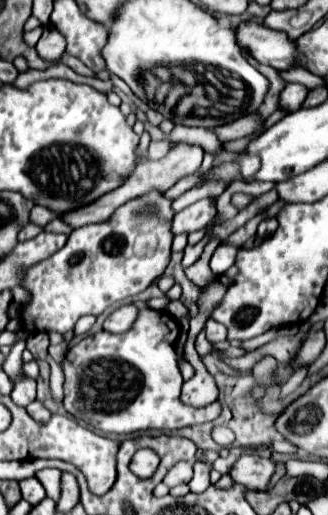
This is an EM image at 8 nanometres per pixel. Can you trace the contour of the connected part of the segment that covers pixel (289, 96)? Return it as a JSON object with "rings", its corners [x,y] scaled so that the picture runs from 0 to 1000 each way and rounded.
{"rings":[[[875,163],[869,175],[857,179],[857,210],[875,210],[887,217],[912,214],[936,179],[942,179],[942,171],[924,163]]]}

